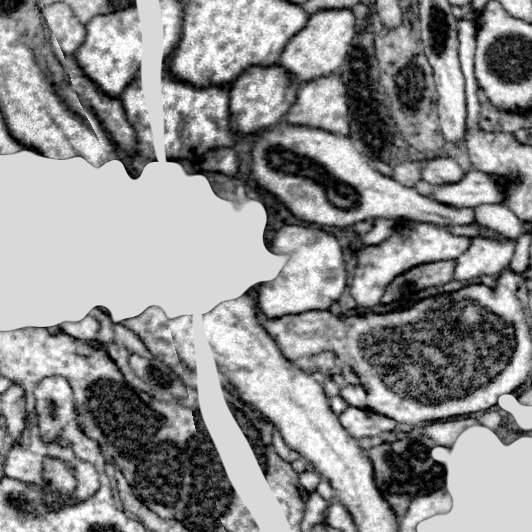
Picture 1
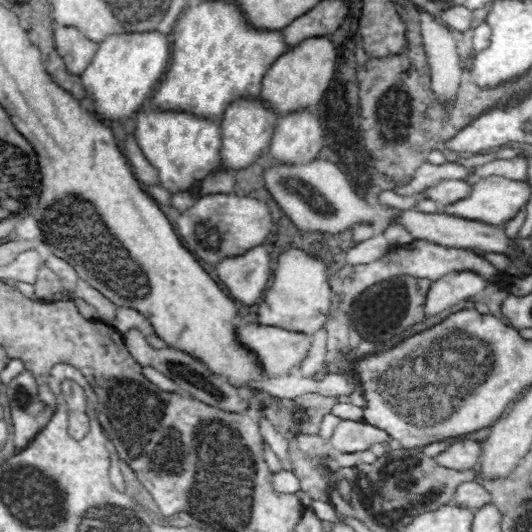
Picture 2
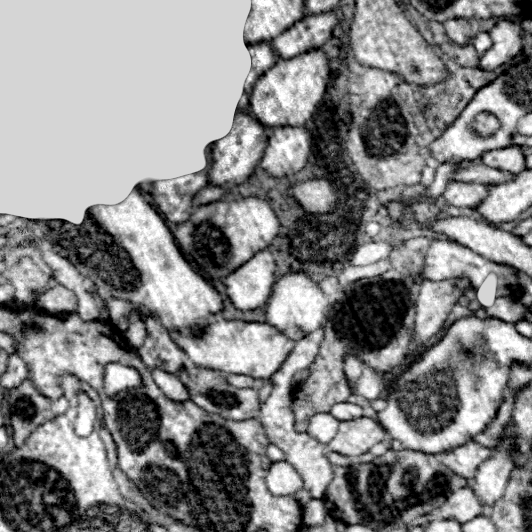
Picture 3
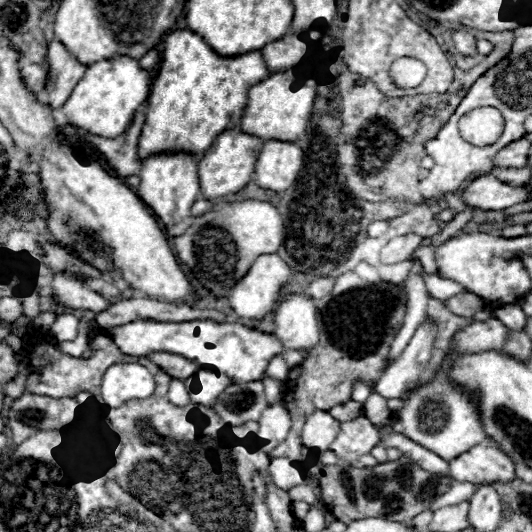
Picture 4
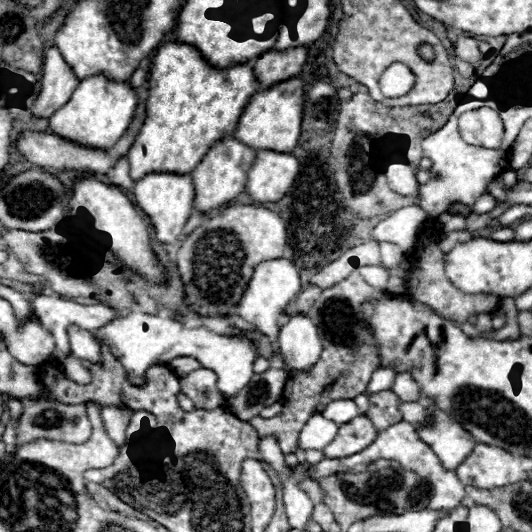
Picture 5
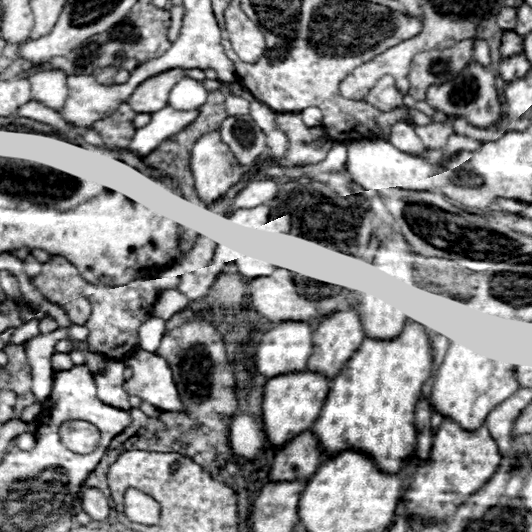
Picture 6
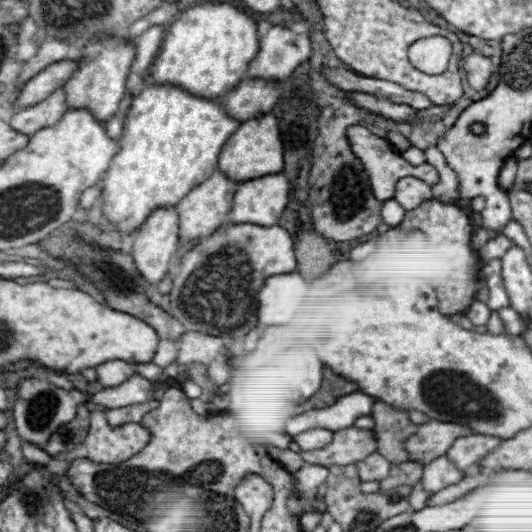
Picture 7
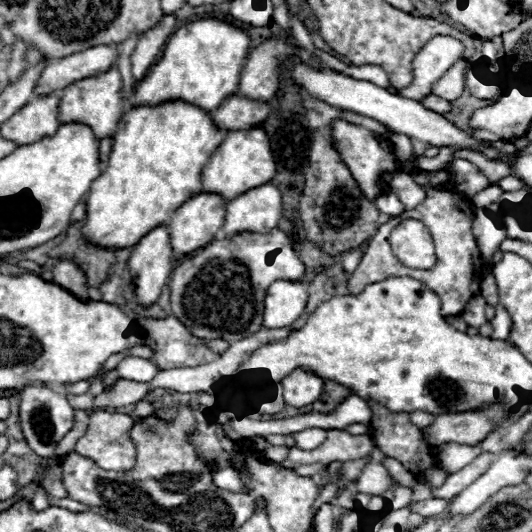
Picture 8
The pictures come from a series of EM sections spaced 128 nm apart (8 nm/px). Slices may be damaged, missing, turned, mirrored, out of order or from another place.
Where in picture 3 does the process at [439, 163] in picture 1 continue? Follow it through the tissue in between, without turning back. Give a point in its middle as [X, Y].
[462, 195]

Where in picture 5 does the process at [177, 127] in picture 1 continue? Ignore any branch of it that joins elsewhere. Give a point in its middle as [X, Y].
[168, 200]

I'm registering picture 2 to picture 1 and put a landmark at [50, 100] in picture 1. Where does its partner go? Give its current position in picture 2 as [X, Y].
[59, 85]

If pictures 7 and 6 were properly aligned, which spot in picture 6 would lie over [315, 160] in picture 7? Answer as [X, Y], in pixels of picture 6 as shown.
[238, 388]

